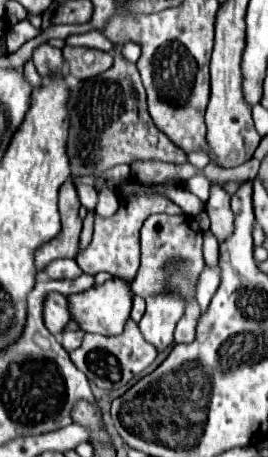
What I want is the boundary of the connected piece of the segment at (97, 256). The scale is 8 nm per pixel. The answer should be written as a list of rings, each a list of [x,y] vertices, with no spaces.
[[[145,188],[137,190],[131,196],[123,196],[119,192],[119,210],[109,216],[103,218],[99,214],[95,214],[95,232],[93,232],[93,240],[91,244],[75,258],[77,264],[81,266],[81,270],[85,274],[95,276],[97,272],[109,272],[115,278],[125,280],[127,284],[133,282],[137,268],[139,268],[139,230],[143,226],[143,222],[155,214],[155,212],[165,212],[165,214],[183,214],[183,210],[169,202],[169,198],[165,198],[165,194],[161,192],[149,192]]]

